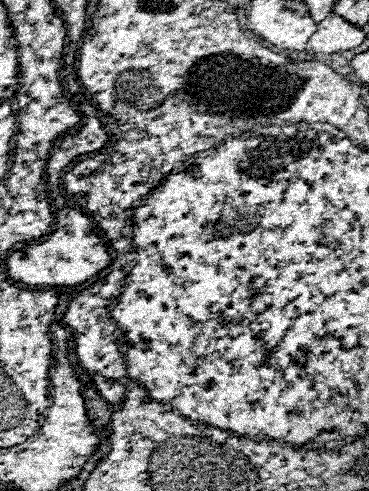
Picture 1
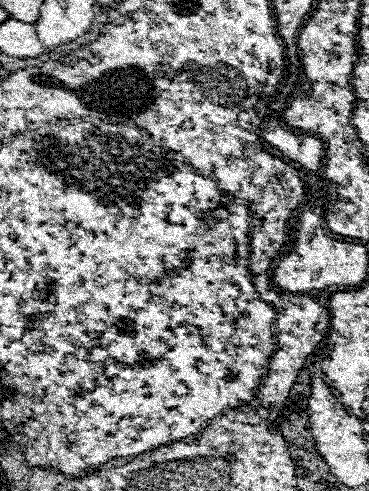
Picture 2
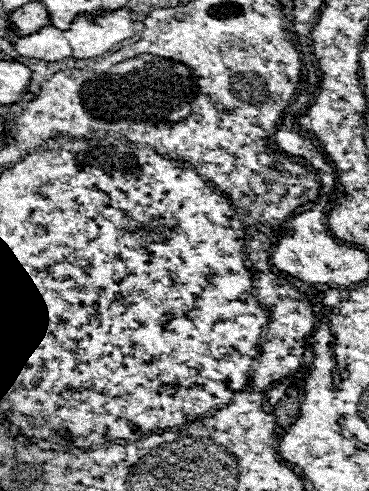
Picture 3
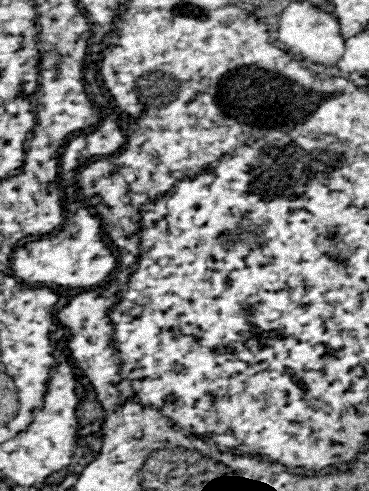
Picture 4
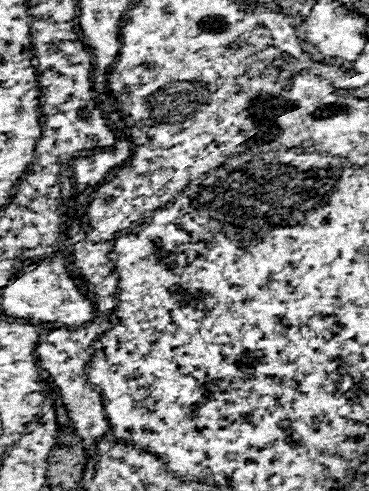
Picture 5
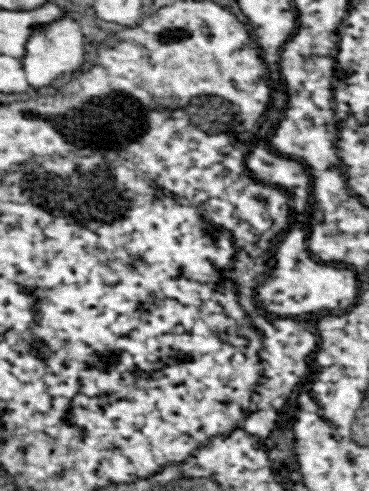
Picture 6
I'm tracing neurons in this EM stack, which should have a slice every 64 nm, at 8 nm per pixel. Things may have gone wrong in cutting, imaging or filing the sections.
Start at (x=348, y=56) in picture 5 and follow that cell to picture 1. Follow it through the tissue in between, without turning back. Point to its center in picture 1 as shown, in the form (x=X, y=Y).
(x=285, y=25)

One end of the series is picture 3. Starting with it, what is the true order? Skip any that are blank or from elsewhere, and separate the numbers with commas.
3, 1, 4, 6, 2, 5

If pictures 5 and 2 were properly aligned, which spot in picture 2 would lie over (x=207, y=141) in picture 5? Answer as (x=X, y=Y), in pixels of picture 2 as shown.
(x=186, y=121)

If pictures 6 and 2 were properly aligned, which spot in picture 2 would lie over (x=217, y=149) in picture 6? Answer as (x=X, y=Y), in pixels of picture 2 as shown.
(x=233, y=123)

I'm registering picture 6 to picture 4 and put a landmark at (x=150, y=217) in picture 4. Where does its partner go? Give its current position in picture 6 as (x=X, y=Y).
(x=220, y=244)

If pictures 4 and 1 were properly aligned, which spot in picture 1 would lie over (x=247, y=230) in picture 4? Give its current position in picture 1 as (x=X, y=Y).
(x=237, y=217)

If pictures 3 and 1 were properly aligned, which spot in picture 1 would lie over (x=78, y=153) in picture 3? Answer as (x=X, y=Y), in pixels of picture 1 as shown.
(x=301, y=147)

